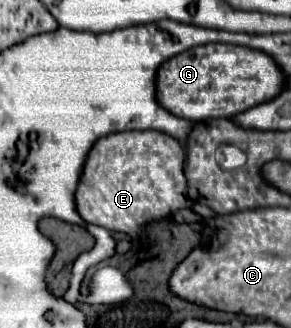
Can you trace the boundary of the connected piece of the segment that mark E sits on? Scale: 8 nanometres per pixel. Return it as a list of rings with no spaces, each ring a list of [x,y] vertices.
[[[122,131],[104,135],[92,145],[82,167],[74,201],[76,211],[84,221],[134,237],[144,223],[188,207],[184,193],[184,147],[164,133]]]

